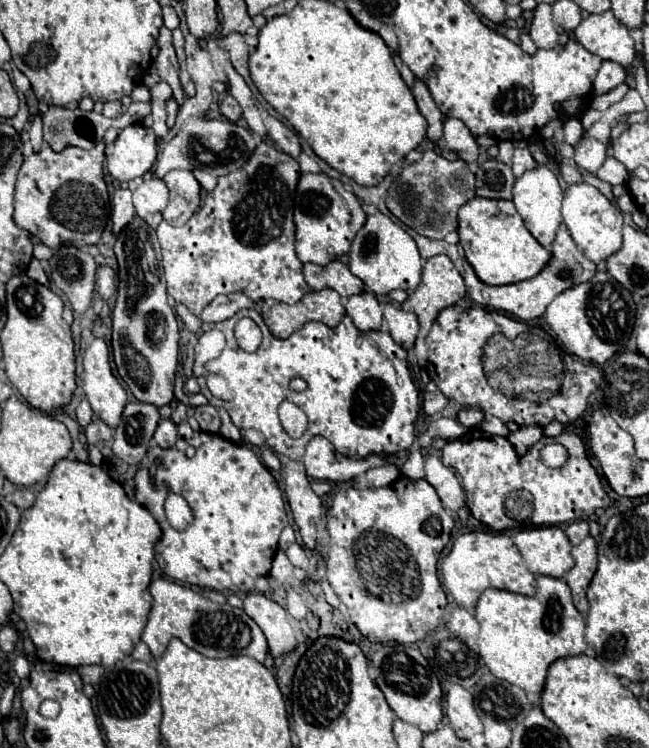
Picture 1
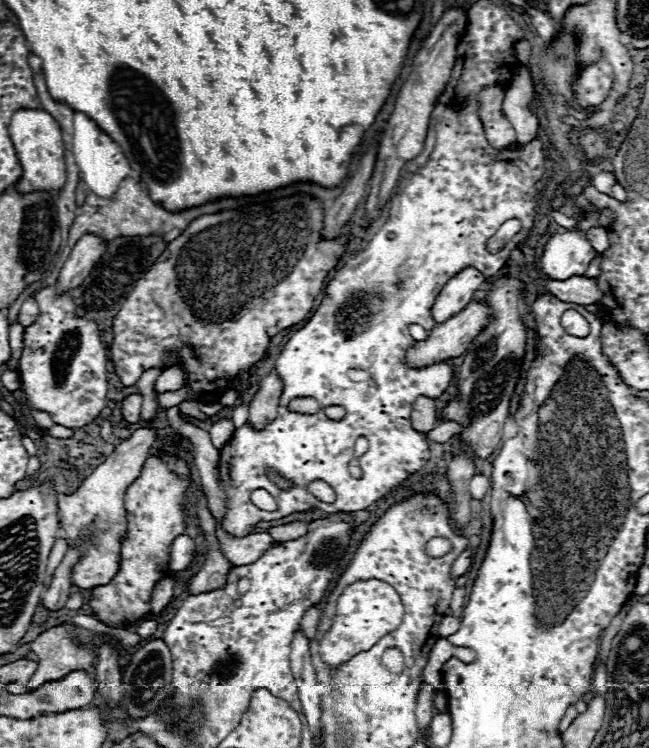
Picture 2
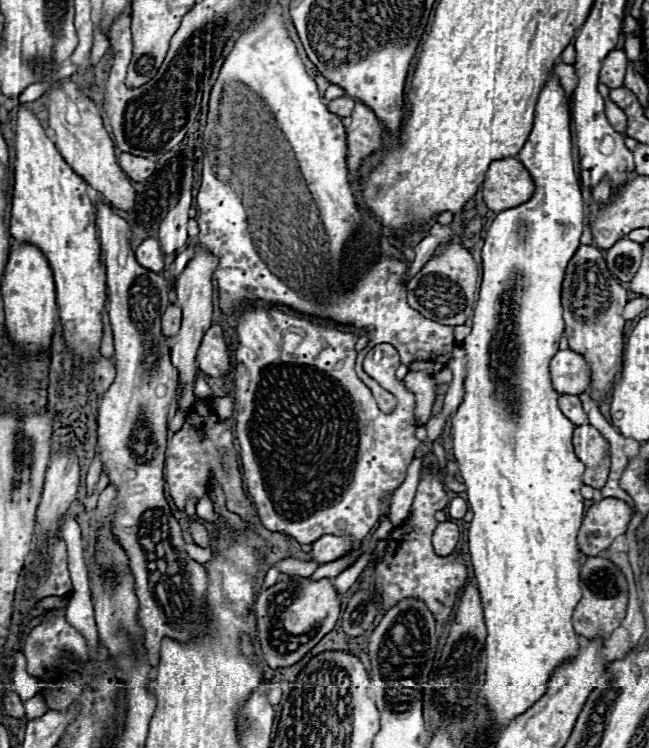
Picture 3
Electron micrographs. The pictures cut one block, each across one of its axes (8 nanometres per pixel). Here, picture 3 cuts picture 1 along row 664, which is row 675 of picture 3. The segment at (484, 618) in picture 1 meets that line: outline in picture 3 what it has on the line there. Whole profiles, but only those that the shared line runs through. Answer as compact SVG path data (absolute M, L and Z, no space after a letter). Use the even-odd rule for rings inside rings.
M554 70L540 92L534 128L518 160L530 172L536 190L528 202L496 214L486 230L480 298L474 308L472 332L462 342L468 358L466 394L452 418L452 452L466 484L470 510L474 512L468 528L468 546L488 628L484 694L500 726L506 726L538 702L554 668L576 656L578 650L572 612L582 598L576 536L584 518L584 498L580 494L584 464L574 454L574 424L558 408L560 394L550 382L548 366L564 334L560 290L566 266L580 246L584 200L572 152L570 100Z

